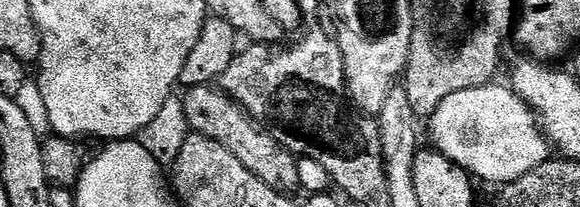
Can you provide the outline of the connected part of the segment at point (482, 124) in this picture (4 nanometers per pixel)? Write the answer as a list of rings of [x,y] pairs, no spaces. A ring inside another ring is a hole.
[[[492,82],[479,88],[464,89],[447,96],[439,108],[428,119],[430,145],[447,156],[449,160],[478,181],[483,180],[494,186],[509,185],[521,179],[527,172],[535,167],[544,165],[550,159],[550,143],[539,127],[536,115],[528,105],[510,87],[503,87],[499,82]]]

